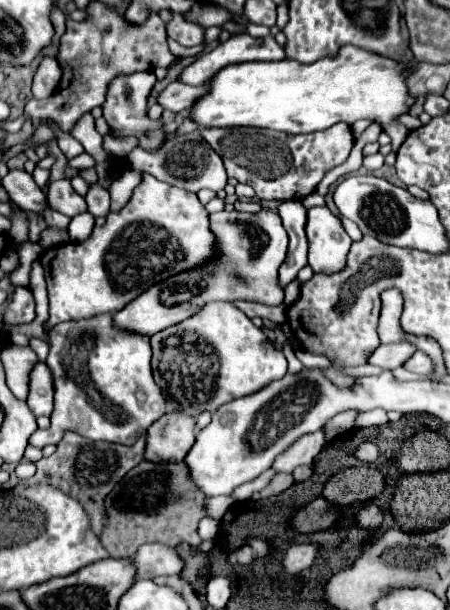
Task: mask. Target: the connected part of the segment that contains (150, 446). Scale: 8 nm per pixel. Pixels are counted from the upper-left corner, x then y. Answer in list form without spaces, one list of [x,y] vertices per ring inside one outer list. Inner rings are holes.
[[[182,411],[166,413],[154,421],[146,437],[148,461],[182,461],[196,441],[196,417]]]

